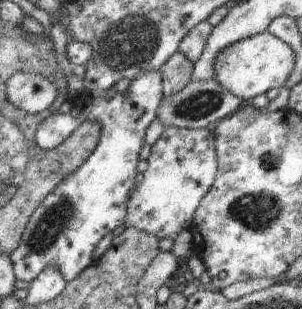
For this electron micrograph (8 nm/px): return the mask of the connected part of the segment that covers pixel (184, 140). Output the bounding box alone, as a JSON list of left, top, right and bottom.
[125,127,217,240]

